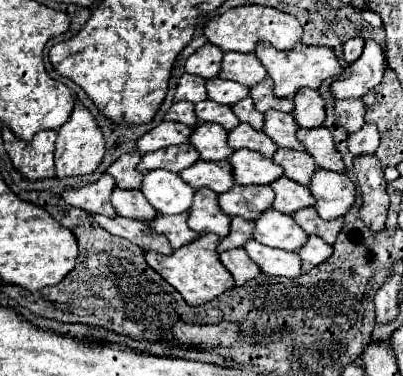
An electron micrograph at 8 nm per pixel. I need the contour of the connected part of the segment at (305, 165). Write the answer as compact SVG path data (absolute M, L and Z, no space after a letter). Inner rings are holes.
M277 149L273 155L273 161L283 167L285 177L305 187L311 183L311 175L317 169L311 155L307 155L305 151L295 151L295 149Z

